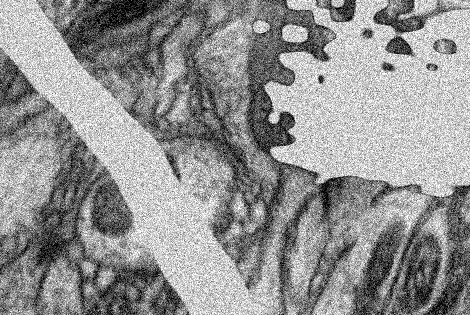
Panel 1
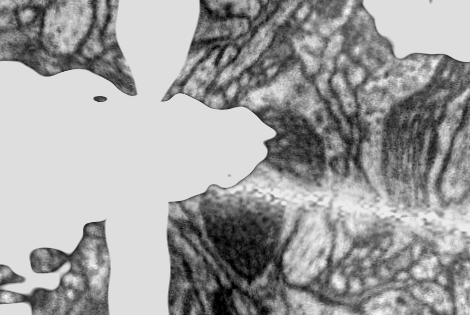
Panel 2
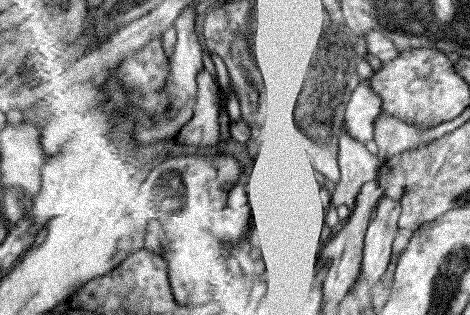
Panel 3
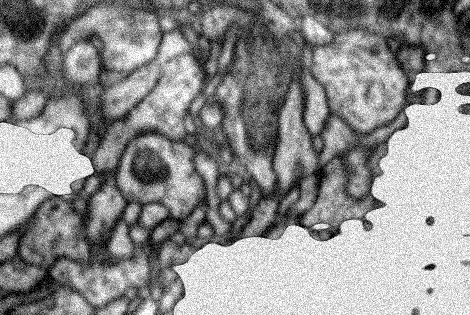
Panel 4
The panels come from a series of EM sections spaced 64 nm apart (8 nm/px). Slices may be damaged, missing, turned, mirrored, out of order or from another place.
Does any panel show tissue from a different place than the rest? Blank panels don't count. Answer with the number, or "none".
2

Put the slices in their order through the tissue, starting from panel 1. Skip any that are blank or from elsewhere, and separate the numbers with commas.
1, 3, 4

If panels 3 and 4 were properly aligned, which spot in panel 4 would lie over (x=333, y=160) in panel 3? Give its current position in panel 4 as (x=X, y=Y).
(x=269, y=154)

